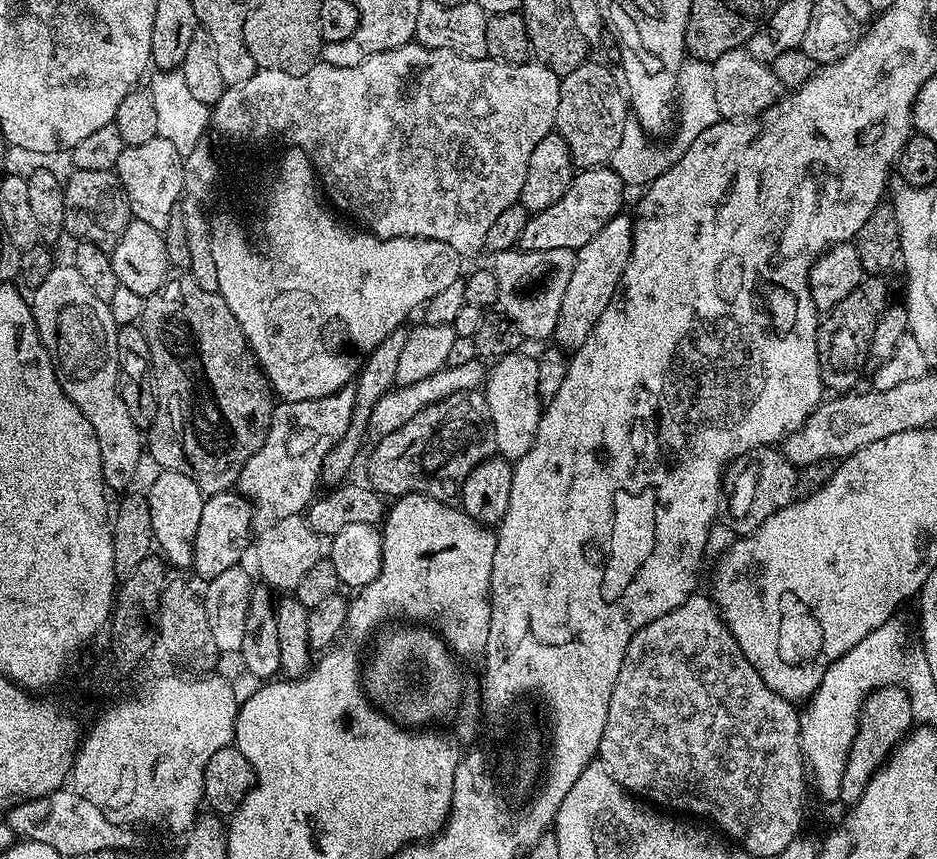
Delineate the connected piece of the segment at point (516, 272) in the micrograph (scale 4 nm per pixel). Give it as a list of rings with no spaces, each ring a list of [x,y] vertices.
[[[519,247],[510,249],[509,252],[495,253],[494,262],[490,267],[498,278],[498,308],[503,315],[518,326],[518,330],[525,341],[544,340],[555,337],[558,326],[558,310],[562,310],[562,297],[566,294],[566,286],[570,282],[570,274],[574,274],[575,251],[571,248],[562,250],[530,250],[521,252]]]

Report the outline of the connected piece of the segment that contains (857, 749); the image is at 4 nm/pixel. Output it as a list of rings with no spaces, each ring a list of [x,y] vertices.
[[[876,688],[864,699],[864,705],[860,707],[858,728],[846,758],[846,768],[842,770],[841,805],[851,806],[858,802],[858,798],[862,798],[870,778],[884,765],[889,752],[908,735],[913,724],[910,698],[903,688]]]

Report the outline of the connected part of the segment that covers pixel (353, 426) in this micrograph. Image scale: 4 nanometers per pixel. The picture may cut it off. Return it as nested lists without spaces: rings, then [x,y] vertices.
[[[401,326],[390,334],[386,334],[386,338],[382,338],[382,342],[378,342],[378,346],[374,346],[374,350],[368,355],[364,361],[364,367],[360,369],[355,381],[356,397],[354,398],[354,418],[350,418],[350,426],[346,430],[346,434],[334,446],[334,450],[330,450],[330,454],[326,454],[326,458],[322,462],[322,470],[320,471],[321,481],[328,486],[339,486],[349,479],[348,471],[356,464],[356,455],[360,452],[360,443],[363,442],[364,436],[369,433],[368,419],[374,410],[374,406],[378,406],[378,402],[388,391],[396,384],[396,375],[398,374],[398,358],[402,355],[402,350],[406,346],[406,338],[409,329]]]

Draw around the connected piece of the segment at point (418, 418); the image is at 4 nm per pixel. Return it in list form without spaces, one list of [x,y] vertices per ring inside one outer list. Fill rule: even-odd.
[[[473,390],[450,394],[450,398],[426,406],[406,426],[381,437],[376,444],[368,456],[367,483],[377,492],[388,498],[417,492],[452,502],[469,474],[496,452],[496,435],[483,391]]]

